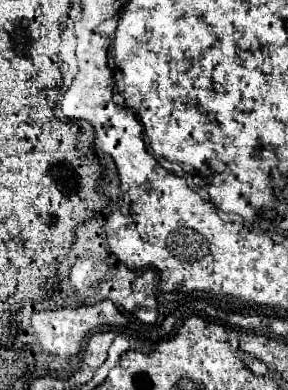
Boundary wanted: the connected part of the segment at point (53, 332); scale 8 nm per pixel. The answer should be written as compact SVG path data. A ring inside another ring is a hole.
M92 305L78 309L40 311L32 315L30 325L38 345L46 353L70 359L78 355L88 331L100 325L100 309Z

